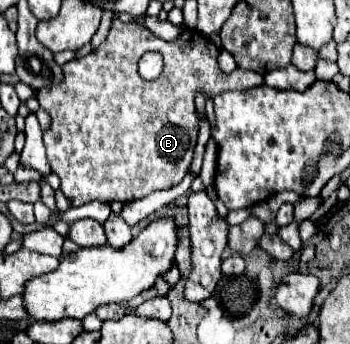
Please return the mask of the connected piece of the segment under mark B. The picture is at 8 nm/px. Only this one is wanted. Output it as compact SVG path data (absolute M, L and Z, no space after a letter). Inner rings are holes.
M113 18L107 40L95 48L89 56L75 58L63 66L65 80L51 88L37 90L37 100L43 110L51 116L49 130L43 132L43 144L53 172L61 178L61 190L77 208L85 202L133 202L145 198L155 190L167 190L179 184L189 172L197 142L197 114L195 114L195 94L203 90L205 96L215 96L223 90L249 90L263 84L263 74L253 70L237 68L233 74L225 74L217 64L217 46L201 36L197 30L181 30L181 34L171 40L159 40L149 28L137 22L121 22ZM157 50L163 56L163 72L155 80L143 80L137 72L137 62L145 52Z

